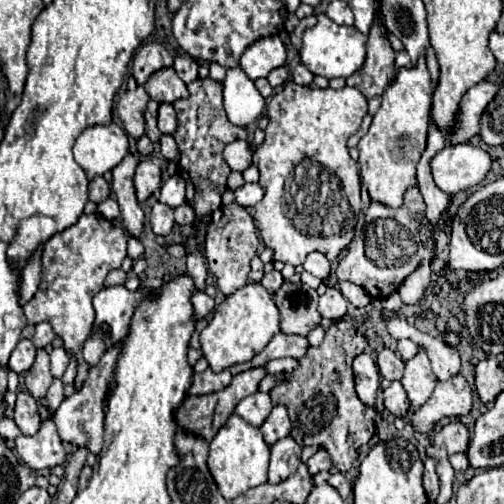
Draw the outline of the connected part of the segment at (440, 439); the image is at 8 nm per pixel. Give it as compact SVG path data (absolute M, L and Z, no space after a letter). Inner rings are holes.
M452 422L446 424L438 434L434 434L434 442L442 456L450 456L456 452L464 452L468 448L470 436L462 422Z

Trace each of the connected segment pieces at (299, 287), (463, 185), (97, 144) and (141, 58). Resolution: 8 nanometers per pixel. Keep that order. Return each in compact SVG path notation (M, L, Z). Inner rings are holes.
M286 282L272 298L280 310L280 330L284 334L306 336L322 320L318 314L318 294L306 284Z
M448 144L432 160L432 176L446 194L456 194L480 184L492 168L486 150L472 144Z
M118 124L90 126L74 144L74 158L84 168L88 182L112 170L128 154L126 130Z
M144 44L138 54L134 56L134 64L132 64L132 76L136 78L138 84L144 84L150 74L154 74L156 70L162 68L170 68L174 62L174 58L170 56L170 52L162 46L162 44Z

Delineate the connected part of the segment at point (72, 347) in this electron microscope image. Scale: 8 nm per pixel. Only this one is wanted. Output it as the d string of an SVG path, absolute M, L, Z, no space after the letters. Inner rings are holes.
M82 214L76 224L54 234L44 244L42 254L42 280L38 292L24 306L24 314L28 324L50 322L56 336L62 338L64 350L76 358L78 374L74 380L74 388L80 390L84 380L88 378L88 362L82 358L84 342L92 336L94 326L94 308L92 298L96 292L104 288L104 278L110 270L120 268L126 258L126 236L120 228L116 228L110 220L96 214Z

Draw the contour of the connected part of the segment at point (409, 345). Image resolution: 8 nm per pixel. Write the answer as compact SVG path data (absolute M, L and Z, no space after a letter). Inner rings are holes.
M398 340L398 352L404 360L410 360L412 356L418 354L418 346L412 340Z

